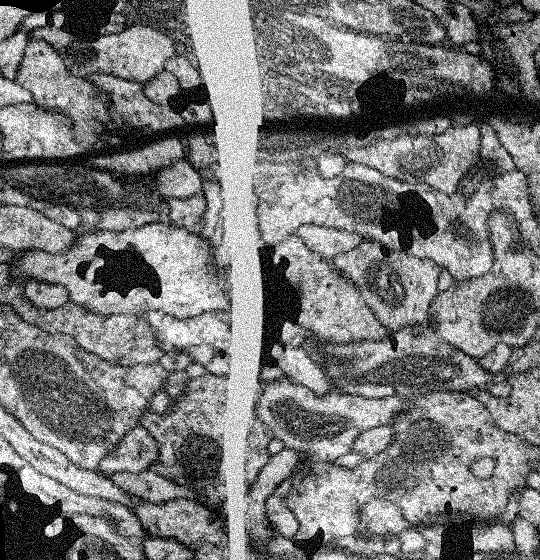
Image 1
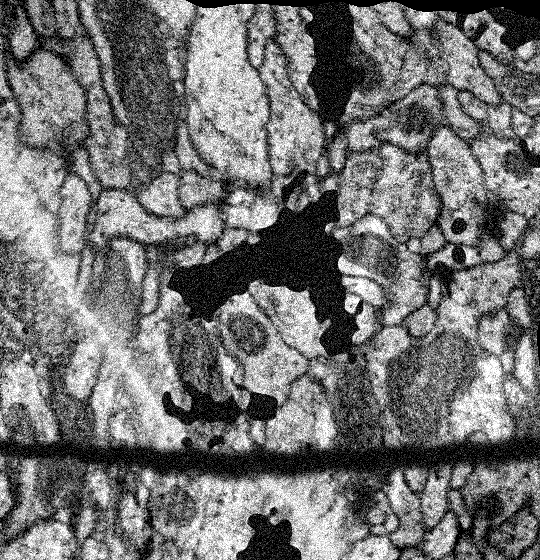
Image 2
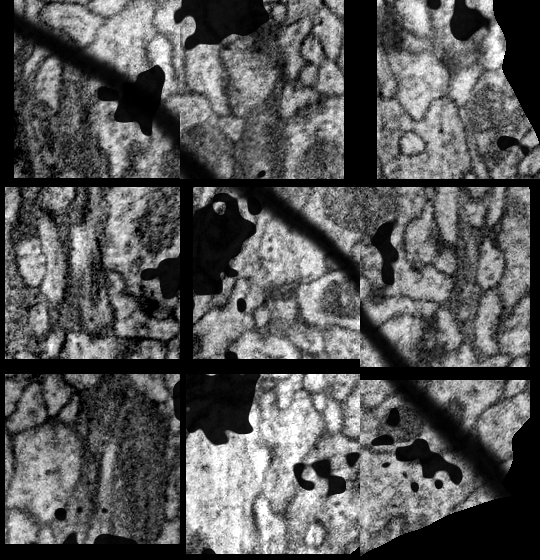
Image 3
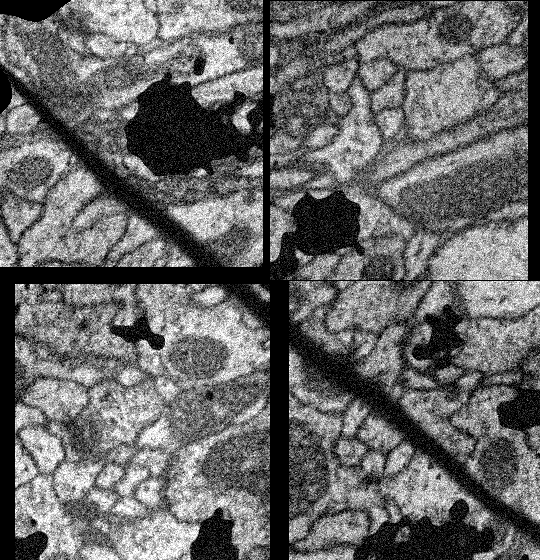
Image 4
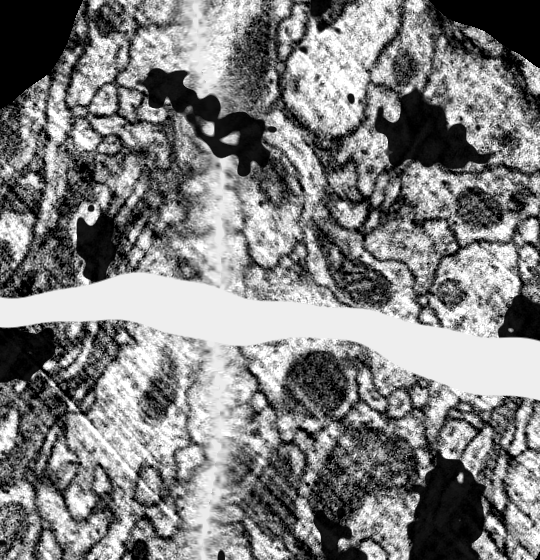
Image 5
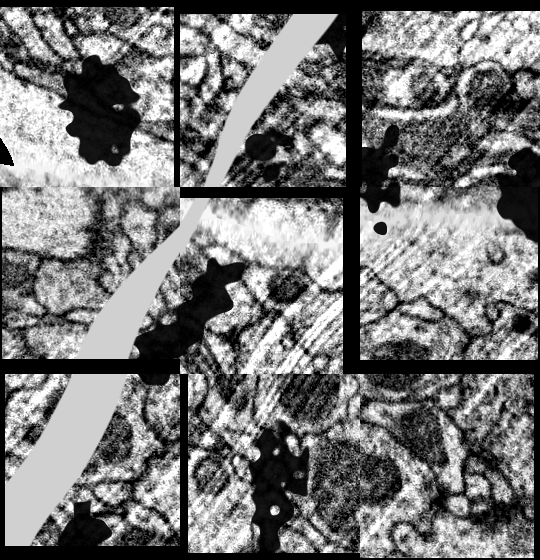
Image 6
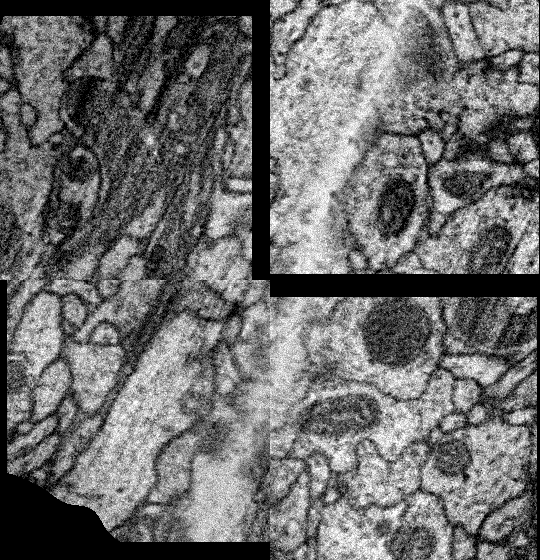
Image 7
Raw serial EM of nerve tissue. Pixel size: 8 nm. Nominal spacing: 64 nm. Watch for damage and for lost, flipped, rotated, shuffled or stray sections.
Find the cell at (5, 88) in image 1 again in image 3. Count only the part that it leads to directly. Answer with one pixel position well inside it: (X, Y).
(23, 532)

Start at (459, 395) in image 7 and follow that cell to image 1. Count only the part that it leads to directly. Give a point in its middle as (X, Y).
(375, 440)

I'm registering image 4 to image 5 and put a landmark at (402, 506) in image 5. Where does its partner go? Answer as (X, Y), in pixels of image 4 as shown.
(255, 528)

